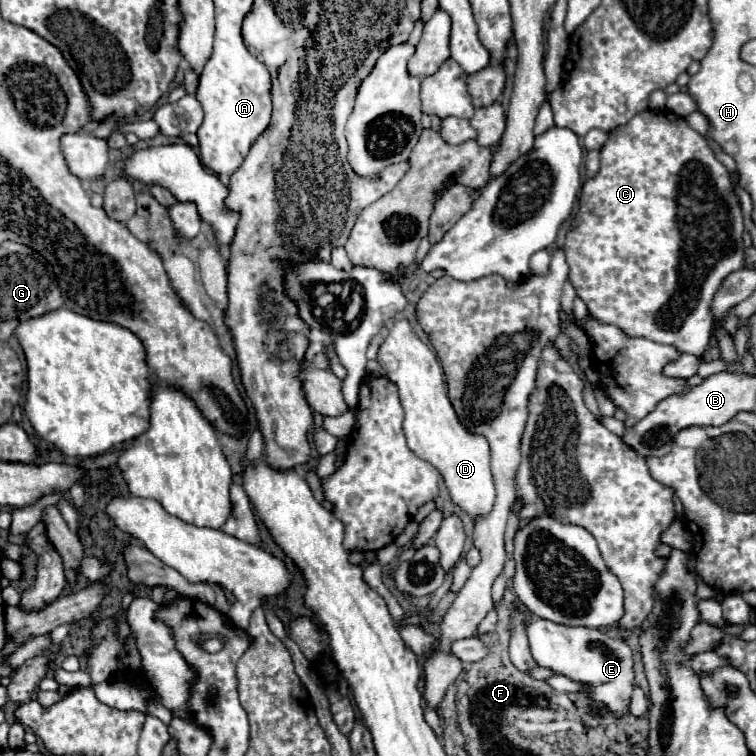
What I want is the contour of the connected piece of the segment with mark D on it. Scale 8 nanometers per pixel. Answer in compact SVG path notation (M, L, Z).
M406 318L394 320L388 324L388 328L390 332L380 344L376 360L380 362L386 376L398 388L402 408L404 408L402 430L404 430L408 448L416 456L420 456L422 460L428 460L440 470L452 500L458 506L462 506L472 518L488 514L496 498L496 490L490 474L488 442L484 440L484 436L466 432L464 426L458 422L458 416L448 400L448 388L446 388L442 366L436 360L434 350L416 336L410 322Z

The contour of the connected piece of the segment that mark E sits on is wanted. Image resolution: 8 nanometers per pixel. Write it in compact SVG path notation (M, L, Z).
M538 618L528 624L528 642L538 666L582 684L582 694L588 696L592 704L598 704L598 708L616 718L628 716L634 692L634 662L632 650L624 640L610 638L594 628L572 628Z

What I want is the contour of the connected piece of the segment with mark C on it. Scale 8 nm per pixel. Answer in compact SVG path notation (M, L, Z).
M668 108L662 110L646 110L634 116L630 122L624 126L614 128L608 134L608 144L602 146L600 150L600 172L584 182L582 196L580 196L580 210L574 218L576 228L566 234L564 250L566 250L566 260L570 266L570 282L576 290L576 296L586 304L588 316L602 322L602 324L614 324L626 336L640 336L648 338L658 344L670 344L678 348L680 354L694 354L696 358L702 358L708 344L710 344L710 330L712 330L712 316L710 316L710 304L720 288L722 280L744 266L744 246L742 246L742 232L744 232L744 222L742 222L742 210L740 202L732 190L728 170L716 160L712 148L708 146L706 138L692 130L686 120Z

